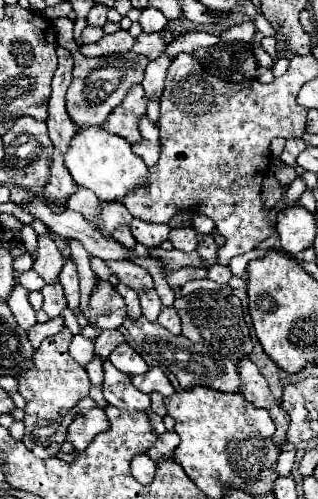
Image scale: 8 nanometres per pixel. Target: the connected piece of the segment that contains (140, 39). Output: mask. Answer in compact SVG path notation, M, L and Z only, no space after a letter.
M141 32L141 34L137 36L137 42L135 42L133 52L137 52L137 54L147 54L147 58L155 60L155 58L163 52L163 48L165 48L163 44L165 44L165 40L163 40L161 32L151 32L151 34Z

